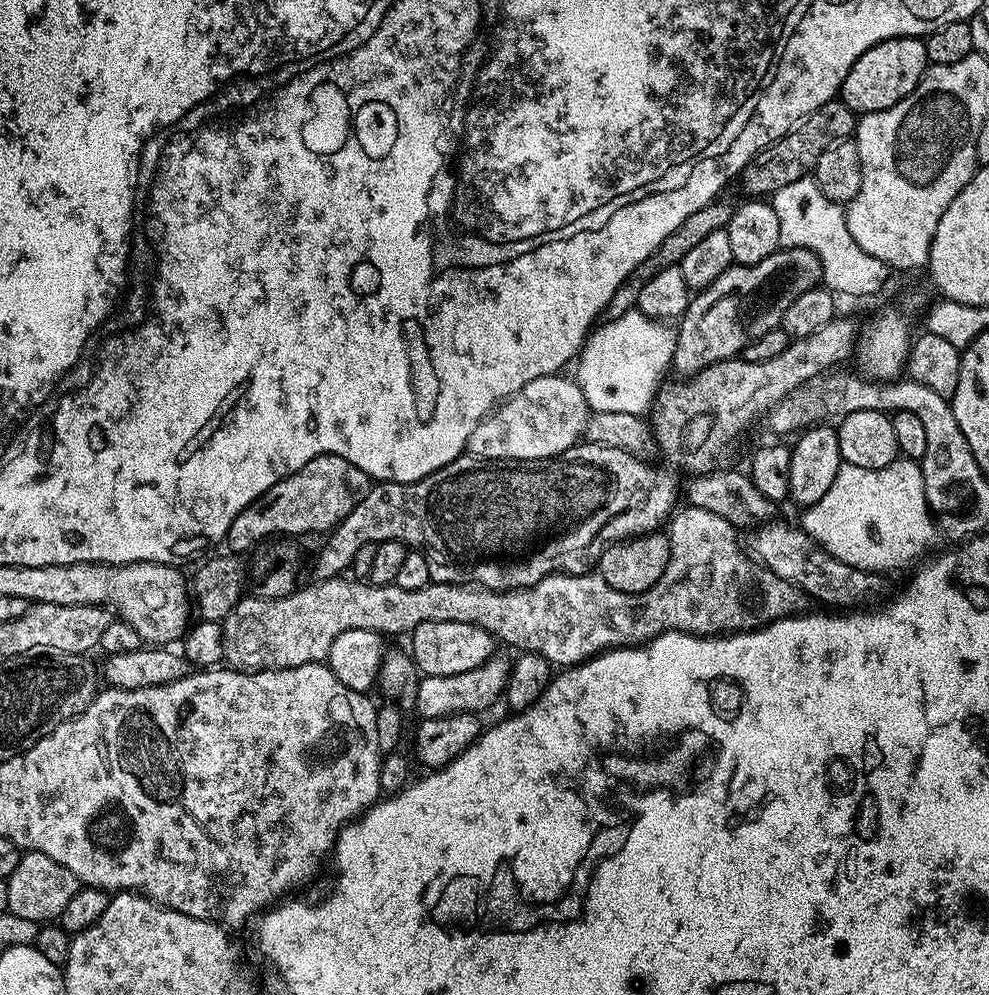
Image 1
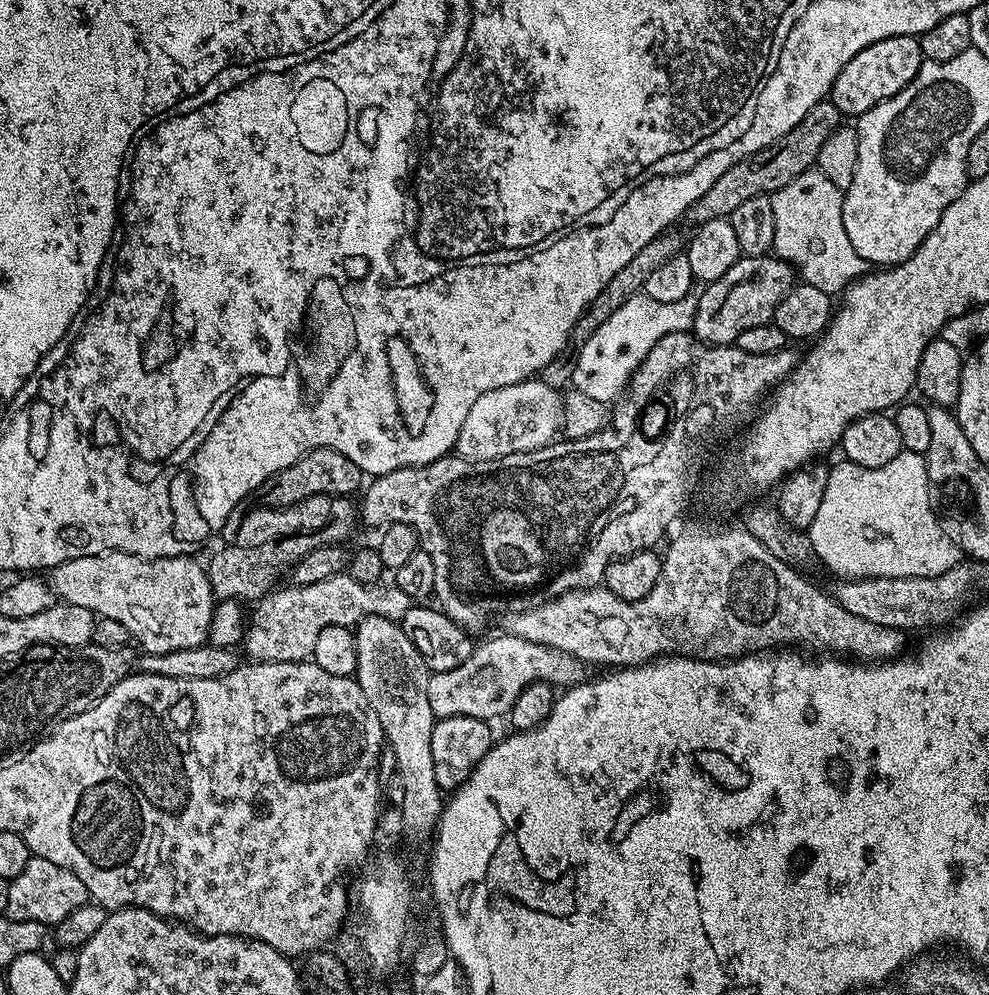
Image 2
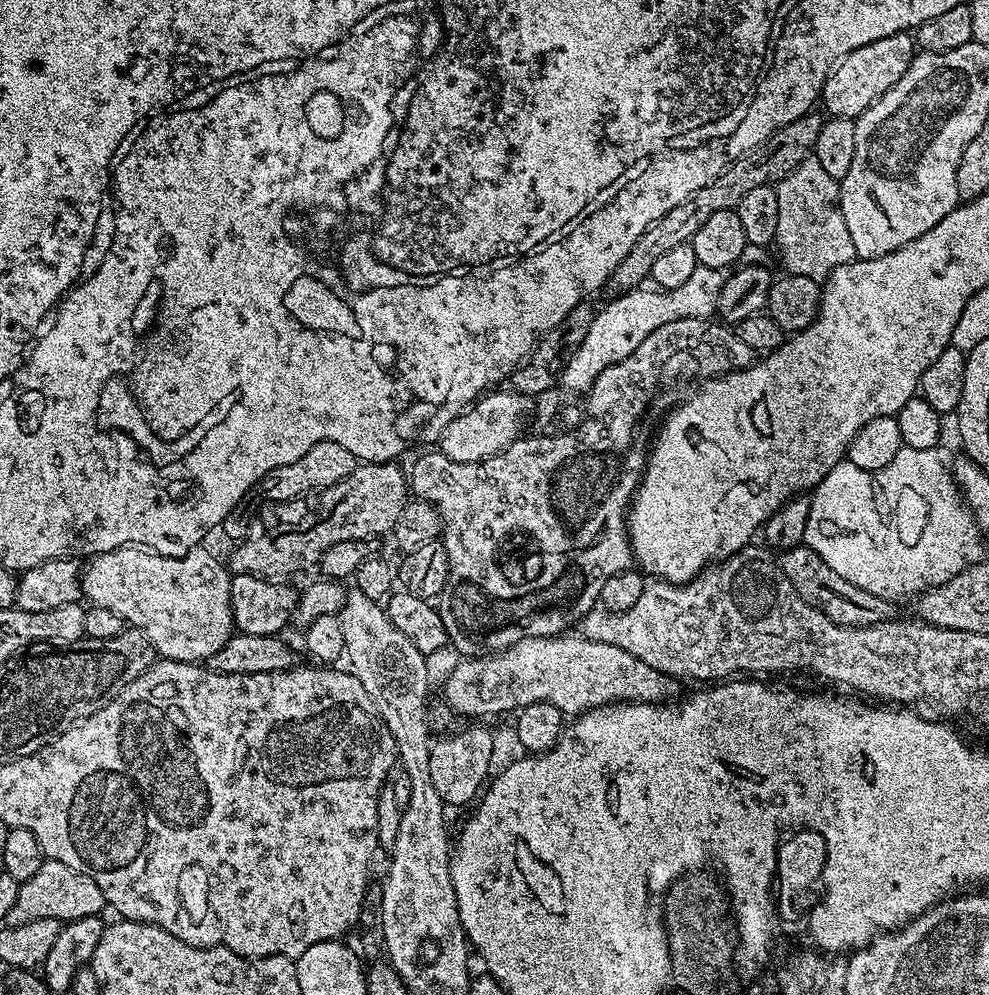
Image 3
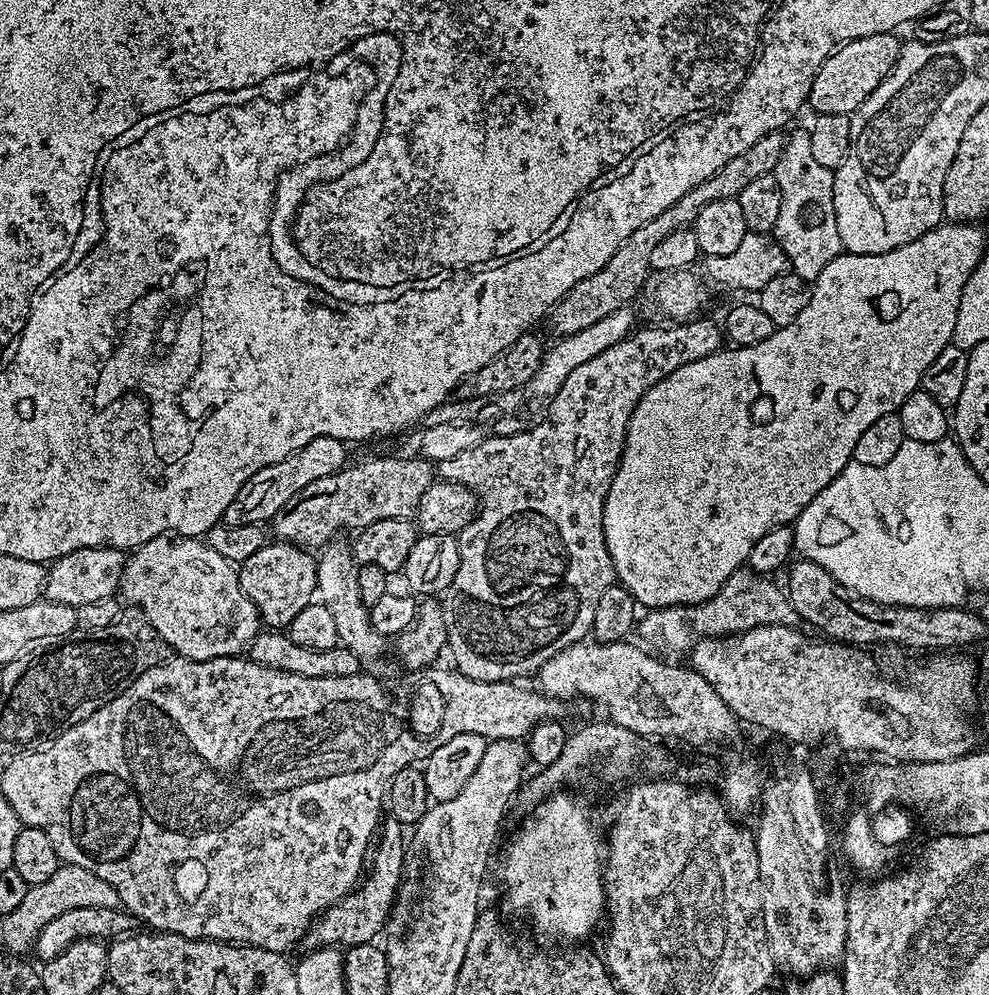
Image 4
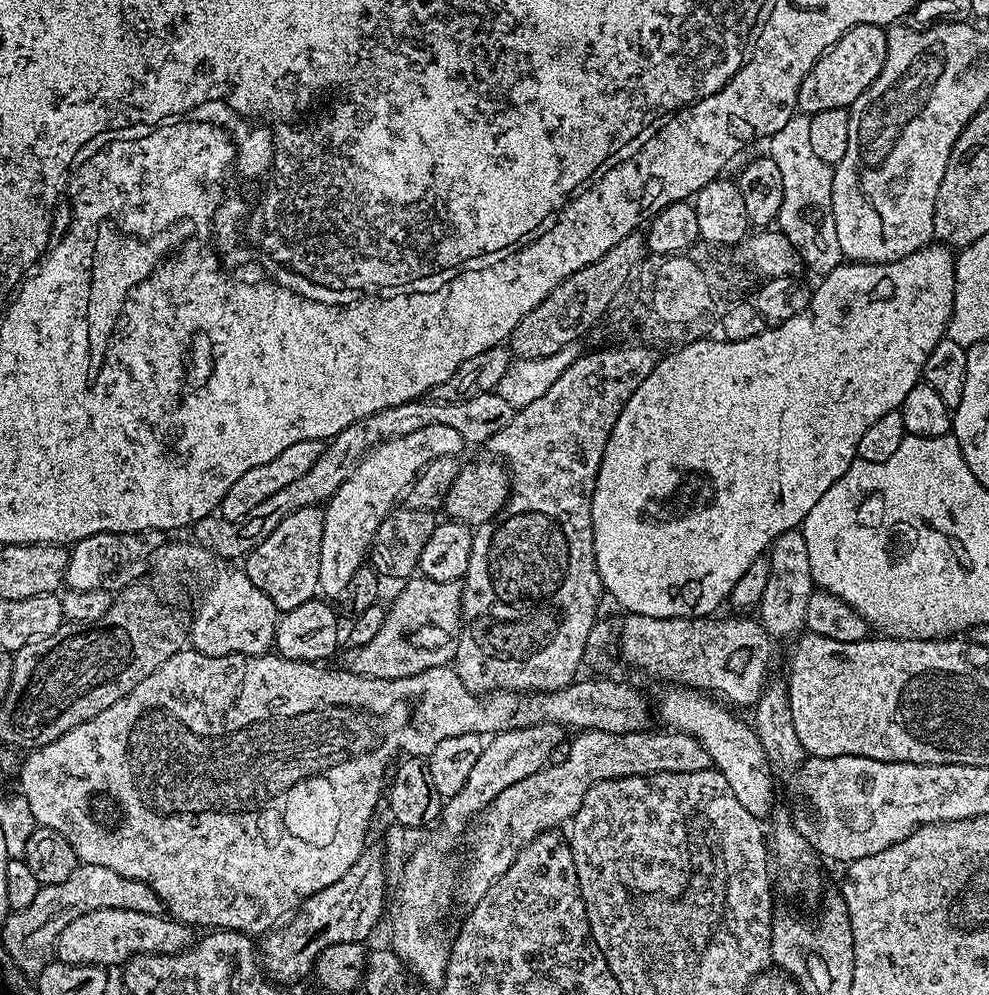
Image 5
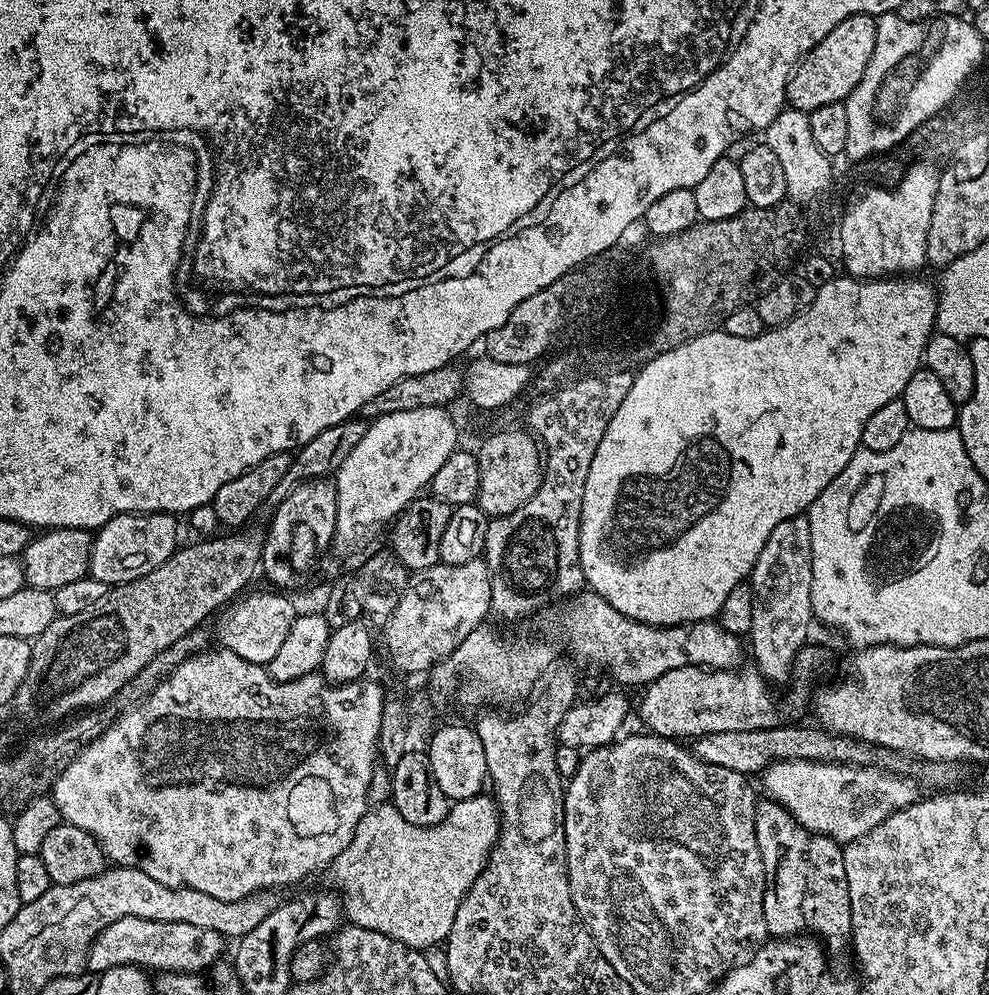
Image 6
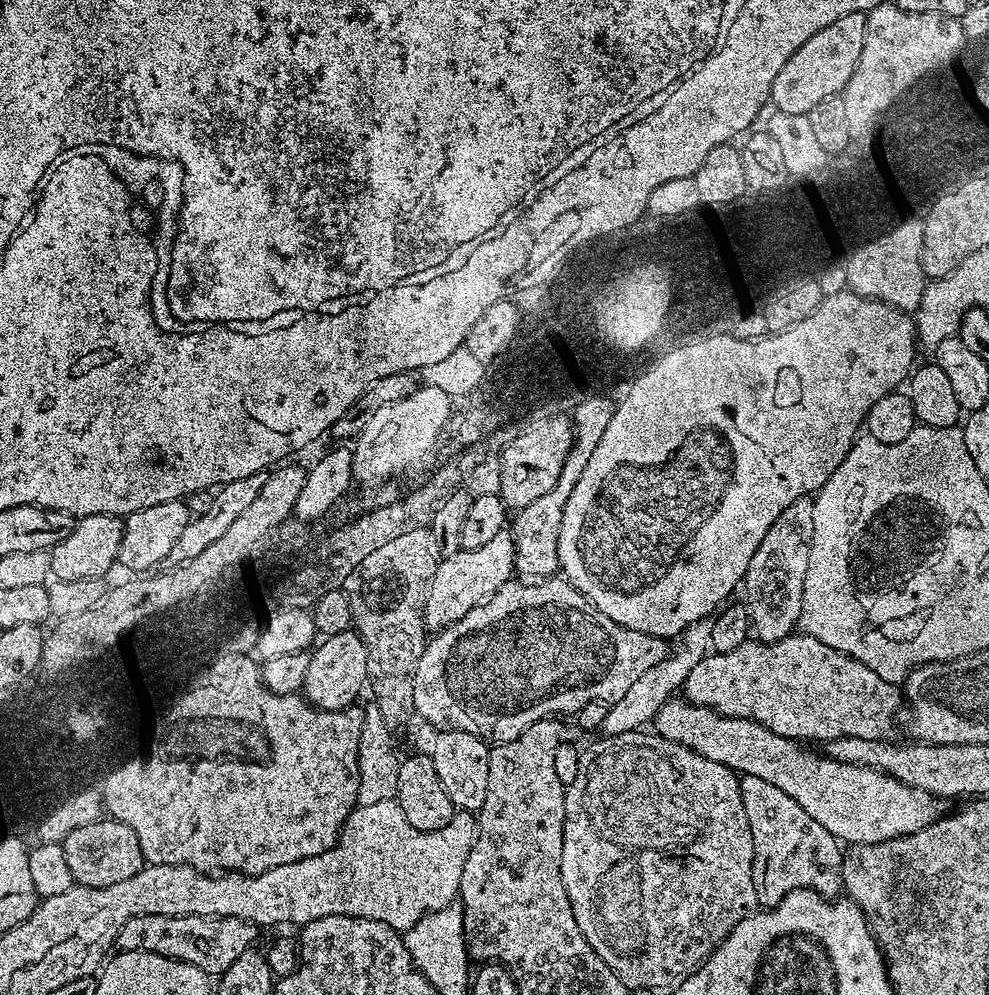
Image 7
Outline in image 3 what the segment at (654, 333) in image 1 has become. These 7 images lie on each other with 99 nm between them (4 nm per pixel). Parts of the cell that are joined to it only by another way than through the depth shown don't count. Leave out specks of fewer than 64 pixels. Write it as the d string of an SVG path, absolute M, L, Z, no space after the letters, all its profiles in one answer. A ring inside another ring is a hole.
M697 264L693 273L680 287L667 290L639 288L613 297L612 302L597 311L586 338L564 365L559 385L569 392L585 393L602 370L629 357L639 343L659 326L684 318L711 319L717 313L718 298L721 297L722 286L726 280L727 275L723 269Z

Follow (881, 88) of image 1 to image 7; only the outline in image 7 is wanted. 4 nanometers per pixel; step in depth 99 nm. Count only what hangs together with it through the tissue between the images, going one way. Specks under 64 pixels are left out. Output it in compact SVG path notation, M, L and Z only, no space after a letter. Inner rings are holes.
M863 12L846 14L838 18L838 22L830 22L830 26L818 30L814 38L806 38L806 42L790 54L786 66L778 70L770 97L771 107L777 112L807 116L814 106L818 106L818 102L841 95L846 82L850 82L854 74L854 66L858 66L858 58L862 58L867 21L868 17Z

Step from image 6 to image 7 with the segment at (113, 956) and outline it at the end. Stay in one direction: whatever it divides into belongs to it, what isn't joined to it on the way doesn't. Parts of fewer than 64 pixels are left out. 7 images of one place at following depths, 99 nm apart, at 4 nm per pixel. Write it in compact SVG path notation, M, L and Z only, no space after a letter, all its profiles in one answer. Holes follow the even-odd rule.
M142 914L138 918L130 918L126 926L118 934L115 947L122 952L149 952L162 954L166 958L174 958L182 962L190 962L190 966L198 966L212 978L218 978L237 961L243 951L256 944L257 925L242 918L233 916L163 916L162 914Z

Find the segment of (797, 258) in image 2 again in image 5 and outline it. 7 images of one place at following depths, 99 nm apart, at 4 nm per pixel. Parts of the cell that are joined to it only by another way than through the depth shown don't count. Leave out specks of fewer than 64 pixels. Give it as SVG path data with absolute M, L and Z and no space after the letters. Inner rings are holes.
M793 114L790 122L782 126L767 141L767 151L772 160L778 162L782 174L782 210L778 217L779 231L794 244L802 256L809 273L817 272L822 278L830 274L844 260L842 245L838 242L838 230L834 226L832 213L832 169L833 165L822 162L814 154L810 143L810 115Z

